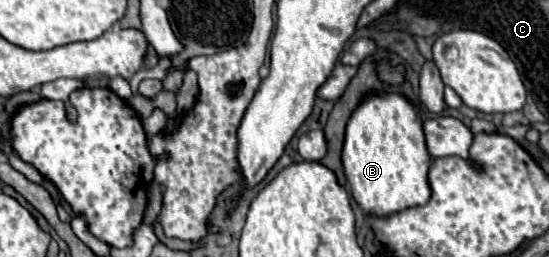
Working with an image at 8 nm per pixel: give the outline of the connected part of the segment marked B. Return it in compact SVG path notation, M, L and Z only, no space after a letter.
M372 93L362 99L346 125L342 163L352 197L366 215L376 219L384 219L408 207L426 205L432 195L428 183L432 157L424 143L422 121L400 93Z

